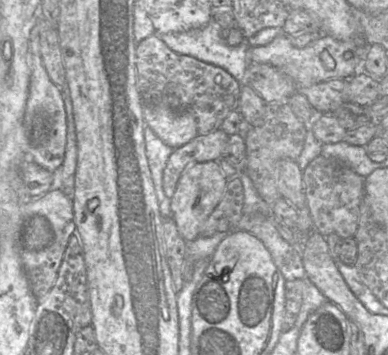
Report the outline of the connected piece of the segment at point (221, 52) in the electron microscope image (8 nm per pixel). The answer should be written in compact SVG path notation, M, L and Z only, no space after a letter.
M210 21L208 24L201 28L191 29L185 32L171 32L160 33L155 30L154 35L161 39L171 50L178 54L192 56L203 62L219 66L230 73L237 81L243 84L246 83L246 69L249 66L249 48L265 46L269 44L275 37L282 32L282 28L279 27L267 27L256 33L248 40L244 40L237 46L228 46L223 43L221 38L222 28L214 21Z

